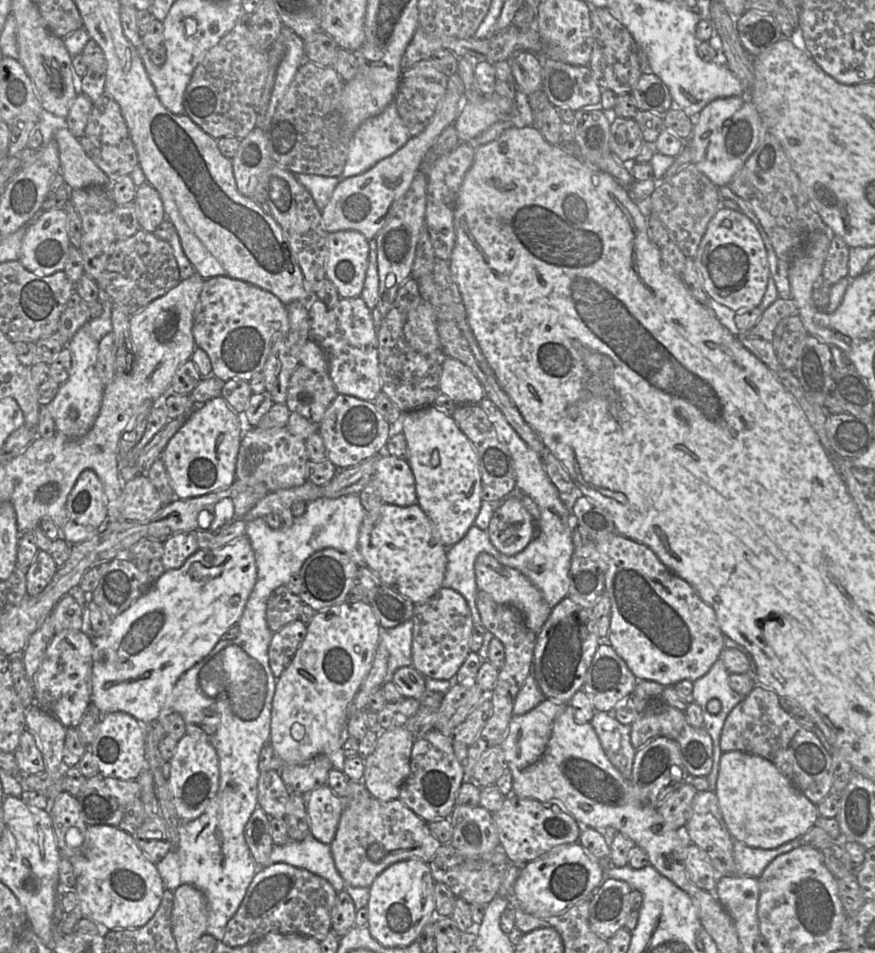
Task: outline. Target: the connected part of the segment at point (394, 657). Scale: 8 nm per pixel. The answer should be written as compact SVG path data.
M412 620L381 630L380 641L385 644L389 653L385 682L393 681L397 669L412 666L412 634Z

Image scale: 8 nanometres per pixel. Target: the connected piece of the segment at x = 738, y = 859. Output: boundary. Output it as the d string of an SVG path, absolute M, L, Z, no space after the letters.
M799 838L774 849L749 847L741 841L734 840L733 857L736 876L759 878L764 869L779 855L800 847Z

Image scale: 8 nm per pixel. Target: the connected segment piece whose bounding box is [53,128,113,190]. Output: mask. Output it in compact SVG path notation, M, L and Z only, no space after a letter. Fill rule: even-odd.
M68 128L57 129L53 139L59 149L60 173L70 190L88 186L111 186L109 177L86 154Z

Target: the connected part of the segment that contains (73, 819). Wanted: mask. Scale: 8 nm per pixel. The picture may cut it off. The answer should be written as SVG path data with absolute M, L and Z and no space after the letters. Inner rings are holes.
M61 792L50 804L49 814L61 856L69 859L81 854L80 846L70 847L66 843L66 833L70 828L77 828L83 836L83 841L86 836L88 825L82 819L78 799L68 792Z

